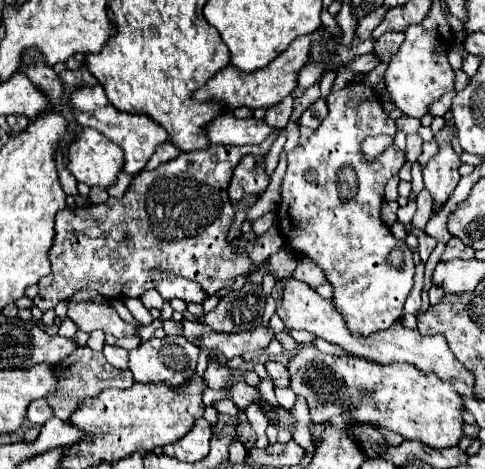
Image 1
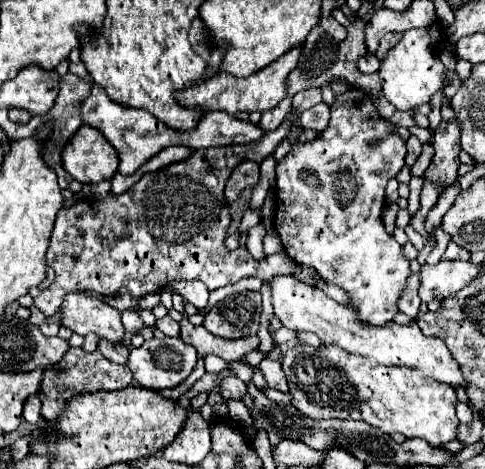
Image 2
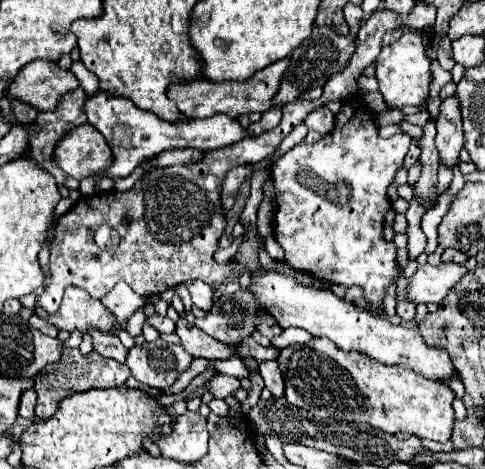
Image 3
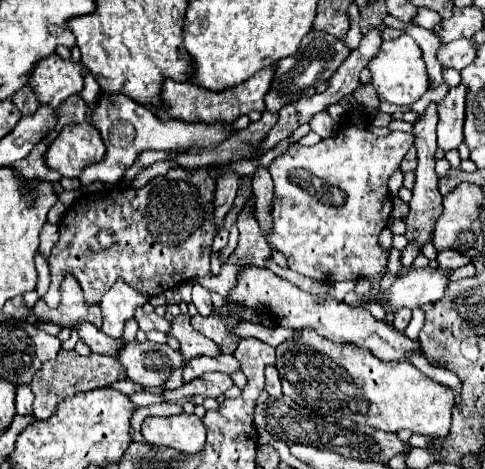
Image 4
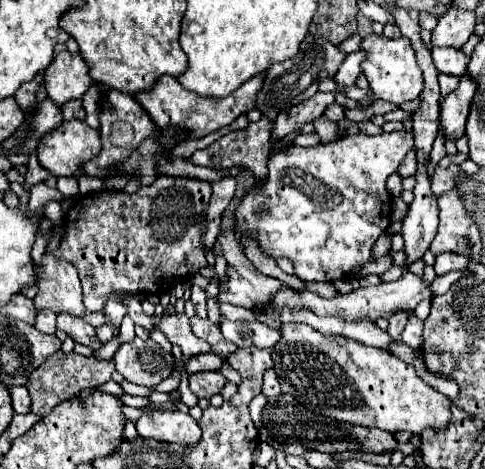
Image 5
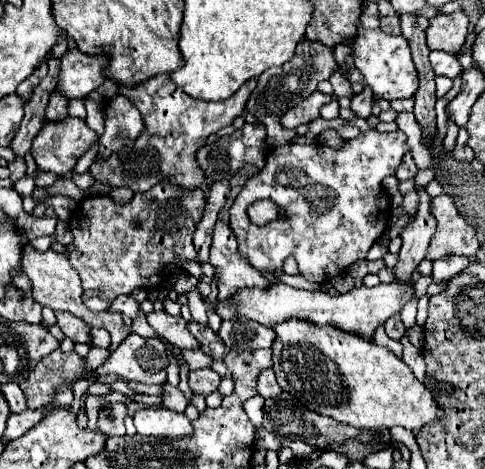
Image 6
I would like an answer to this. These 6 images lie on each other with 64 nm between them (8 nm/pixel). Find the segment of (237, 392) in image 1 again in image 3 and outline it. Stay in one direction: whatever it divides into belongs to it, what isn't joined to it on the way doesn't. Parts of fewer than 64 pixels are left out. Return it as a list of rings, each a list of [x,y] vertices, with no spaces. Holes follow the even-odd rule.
[[[214,374],[208,382],[208,392],[214,394],[214,398],[228,398],[234,390],[240,388],[240,382],[238,378],[234,376],[224,376],[224,374]]]

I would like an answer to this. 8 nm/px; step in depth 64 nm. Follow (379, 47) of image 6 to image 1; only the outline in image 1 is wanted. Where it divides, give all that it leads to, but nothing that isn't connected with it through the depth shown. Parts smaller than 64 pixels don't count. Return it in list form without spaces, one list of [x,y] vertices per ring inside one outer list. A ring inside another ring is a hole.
[[[432,2],[432,10],[428,18],[418,24],[410,26],[406,40],[398,48],[398,52],[390,58],[388,68],[384,72],[384,82],[392,102],[406,114],[414,118],[422,118],[428,112],[428,106],[438,100],[442,94],[454,88],[454,70],[448,62],[448,46],[450,46],[450,26],[444,16],[444,4]]]

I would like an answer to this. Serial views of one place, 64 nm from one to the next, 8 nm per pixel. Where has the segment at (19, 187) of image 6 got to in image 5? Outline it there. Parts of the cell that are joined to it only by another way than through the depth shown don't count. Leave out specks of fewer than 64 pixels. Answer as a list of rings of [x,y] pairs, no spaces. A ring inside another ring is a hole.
[[[30,154],[30,164],[28,164],[28,172],[26,172],[24,176],[24,182],[26,184],[22,184],[24,186],[24,190],[30,190],[34,184],[38,184],[38,182],[42,182],[42,180],[46,180],[50,174],[38,164],[38,160],[36,160],[36,154]]]

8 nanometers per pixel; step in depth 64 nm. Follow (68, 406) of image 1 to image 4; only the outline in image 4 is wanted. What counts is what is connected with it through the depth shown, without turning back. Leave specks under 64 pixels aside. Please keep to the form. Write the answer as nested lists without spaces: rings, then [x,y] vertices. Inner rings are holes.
[[[60,350],[56,360],[50,360],[48,364],[44,364],[30,382],[30,388],[34,392],[34,406],[32,406],[34,416],[38,420],[46,420],[54,414],[60,400],[72,398],[78,392],[90,392],[96,388],[104,388],[104,386],[112,384],[114,380],[118,380],[118,376],[122,372],[124,372],[124,366],[112,356],[100,356],[100,354],[80,356],[74,350],[70,350],[70,352]]]

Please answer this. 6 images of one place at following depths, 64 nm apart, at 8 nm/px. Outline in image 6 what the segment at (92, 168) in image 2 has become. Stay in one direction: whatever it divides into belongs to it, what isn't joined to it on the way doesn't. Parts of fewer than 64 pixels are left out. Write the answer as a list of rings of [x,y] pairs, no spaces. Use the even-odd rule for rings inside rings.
[[[66,118],[66,120],[60,120],[60,122],[46,122],[42,126],[42,130],[36,134],[32,146],[34,146],[34,152],[30,152],[38,164],[40,170],[44,172],[52,172],[52,174],[70,174],[76,160],[90,148],[90,144],[94,144],[98,140],[96,132],[90,130],[86,126],[84,120],[80,118]]]

